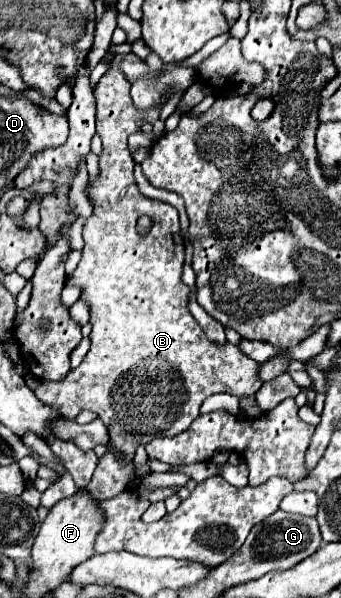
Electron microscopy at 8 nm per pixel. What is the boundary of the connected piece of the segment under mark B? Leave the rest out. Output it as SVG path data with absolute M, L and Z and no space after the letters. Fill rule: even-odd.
M110 69L96 85L96 101L98 101L96 131L98 131L98 135L102 137L100 177L98 177L96 181L88 183L88 189L86 189L86 195L88 195L88 197L92 199L92 203L94 203L94 211L92 211L92 215L88 217L88 221L84 223L84 241L86 241L86 245L84 245L84 249L82 249L82 259L80 259L76 271L74 271L66 281L66 283L70 283L70 285L78 285L78 287L84 287L84 289L86 289L86 291L82 293L82 299L90 305L90 311L92 311L92 317L90 317L90 323L92 323L92 327L94 327L92 333L90 333L92 347L90 347L88 355L84 357L84 361L80 363L80 367L72 369L66 379L62 379L60 383L44 383L44 381L42 381L40 387L34 391L36 397L38 397L42 403L48 403L50 407L60 409L62 417L66 417L66 419L74 419L82 409L90 409L90 411L98 413L100 419L104 421L104 425L108 427L108 431L110 431L110 449L108 449L106 455L100 459L100 463L98 463L98 467L96 467L96 471L94 471L94 479L90 481L90 487L88 487L88 493L90 493L94 499L112 499L112 497L116 497L118 493L130 489L130 485L134 483L134 481L132 481L132 479L134 479L134 471L130 469L130 465L122 467L120 461L118 461L118 457L128 457L128 459L132 459L138 445L146 445L146 443L150 443L150 441L156 439L156 437L174 437L174 435L180 435L182 431L186 431L186 429L190 427L190 423L200 415L200 405L202 405L202 401L204 401L206 397L210 397L210 395L214 395L214 393L228 393L228 395L236 395L236 397L248 397L248 395L254 395L254 393L262 387L262 379L258 377L258 373L260 373L260 363L254 361L254 359L250 359L248 355L244 355L244 353L242 353L238 347L234 347L232 343L224 343L224 345L210 343L210 339L206 337L206 333L200 329L200 325L194 321L194 317L192 317L190 311L188 311L188 293L190 293L190 289L188 289L188 285L184 285L182 279L180 279L180 275L182 275L182 265L184 265L184 239L182 239L182 233L180 233L178 211L176 211L172 205L168 205L168 203L148 199L148 197L144 197L144 195L138 191L136 181L134 181L134 175L132 175L134 161L132 161L132 155L130 155L130 149L128 149L128 135L132 135L134 131L140 131L140 125L142 125L144 121L150 121L150 123L158 121L162 107L160 107L160 103L158 103L156 107L152 107L152 109L148 109L148 111L136 109L136 107L132 105L130 86L130 82L126 81L126 77L124 77L118 69ZM142 215L146 215L146 217L152 219L152 229L150 229L146 235L140 235L140 233L136 231L136 223L138 223L138 219L140 219Z

